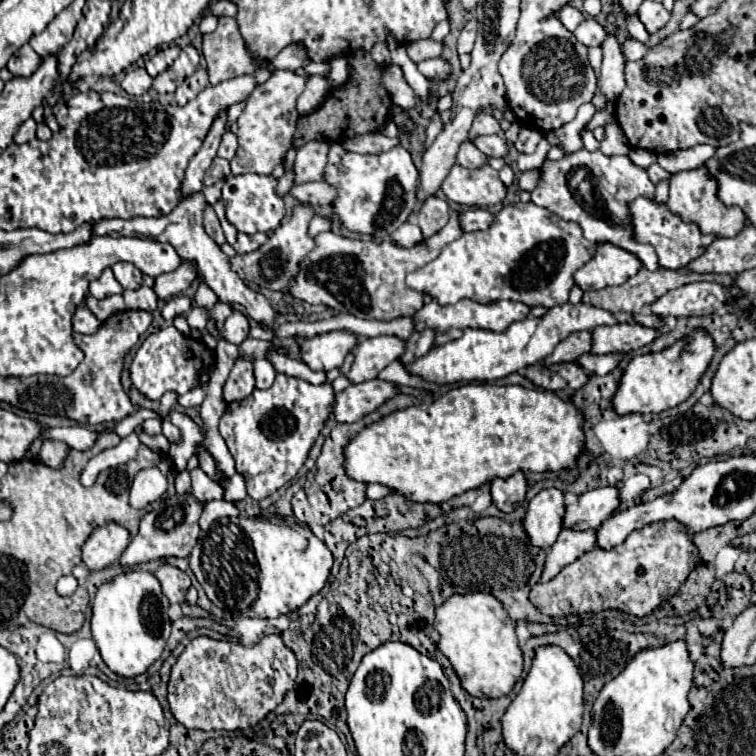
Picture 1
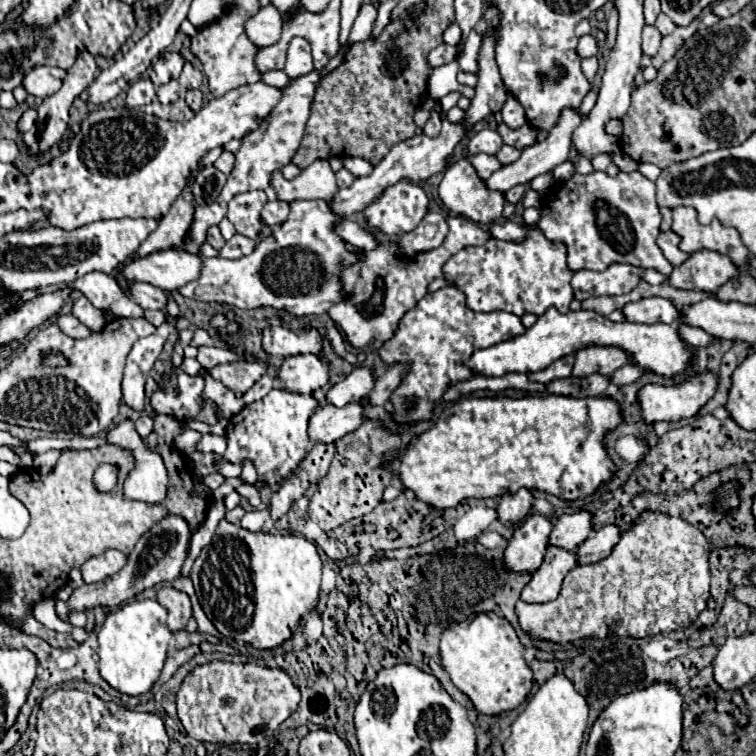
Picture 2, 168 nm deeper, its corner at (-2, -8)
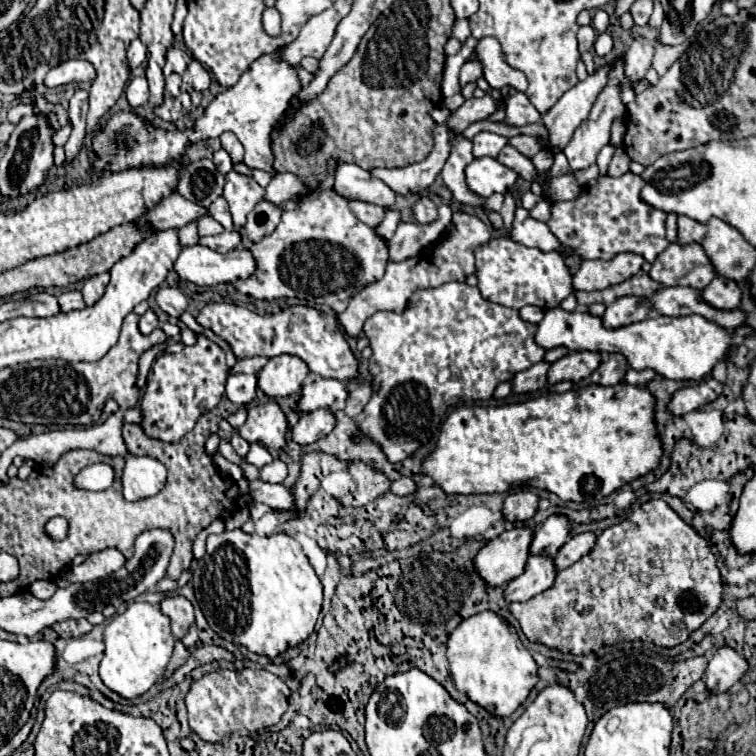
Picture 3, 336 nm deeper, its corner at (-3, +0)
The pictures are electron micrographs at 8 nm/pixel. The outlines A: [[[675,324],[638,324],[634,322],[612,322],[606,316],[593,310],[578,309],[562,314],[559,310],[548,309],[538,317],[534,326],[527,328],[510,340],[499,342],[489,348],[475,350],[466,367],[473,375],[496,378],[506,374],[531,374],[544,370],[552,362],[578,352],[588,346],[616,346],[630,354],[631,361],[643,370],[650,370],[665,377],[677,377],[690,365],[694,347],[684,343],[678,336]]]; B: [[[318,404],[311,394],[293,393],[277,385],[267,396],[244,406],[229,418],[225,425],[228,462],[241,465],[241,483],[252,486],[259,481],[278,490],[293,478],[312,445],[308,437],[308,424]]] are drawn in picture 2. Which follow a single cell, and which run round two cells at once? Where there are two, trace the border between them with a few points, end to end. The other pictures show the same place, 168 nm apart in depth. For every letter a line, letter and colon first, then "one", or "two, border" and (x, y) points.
A: one
B: two, border (241, 465), (247, 459), (256, 470), (259, 480)

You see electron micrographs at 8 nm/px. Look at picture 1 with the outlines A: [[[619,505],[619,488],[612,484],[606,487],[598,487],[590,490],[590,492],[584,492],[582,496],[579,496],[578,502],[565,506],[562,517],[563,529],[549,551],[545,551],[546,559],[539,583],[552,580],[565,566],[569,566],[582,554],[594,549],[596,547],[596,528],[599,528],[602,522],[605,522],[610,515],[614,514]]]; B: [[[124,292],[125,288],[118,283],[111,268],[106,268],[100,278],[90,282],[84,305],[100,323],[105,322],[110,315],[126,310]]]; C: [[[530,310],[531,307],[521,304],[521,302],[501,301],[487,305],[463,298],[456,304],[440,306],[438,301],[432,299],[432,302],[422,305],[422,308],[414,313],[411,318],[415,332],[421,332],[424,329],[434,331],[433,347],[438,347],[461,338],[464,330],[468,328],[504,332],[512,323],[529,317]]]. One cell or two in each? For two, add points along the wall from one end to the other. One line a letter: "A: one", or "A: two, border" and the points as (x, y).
A: two, border (563, 529), (592, 529), (594, 531)
B: two, border (88, 293), (99, 298), (115, 293), (122, 295)
C: one

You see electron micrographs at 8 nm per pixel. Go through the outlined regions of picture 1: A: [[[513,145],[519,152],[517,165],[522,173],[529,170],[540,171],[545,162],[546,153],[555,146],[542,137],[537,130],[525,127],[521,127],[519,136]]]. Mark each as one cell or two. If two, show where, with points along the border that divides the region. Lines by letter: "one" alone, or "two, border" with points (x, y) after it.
A: two, border (541, 136), (533, 152), (519, 154)

